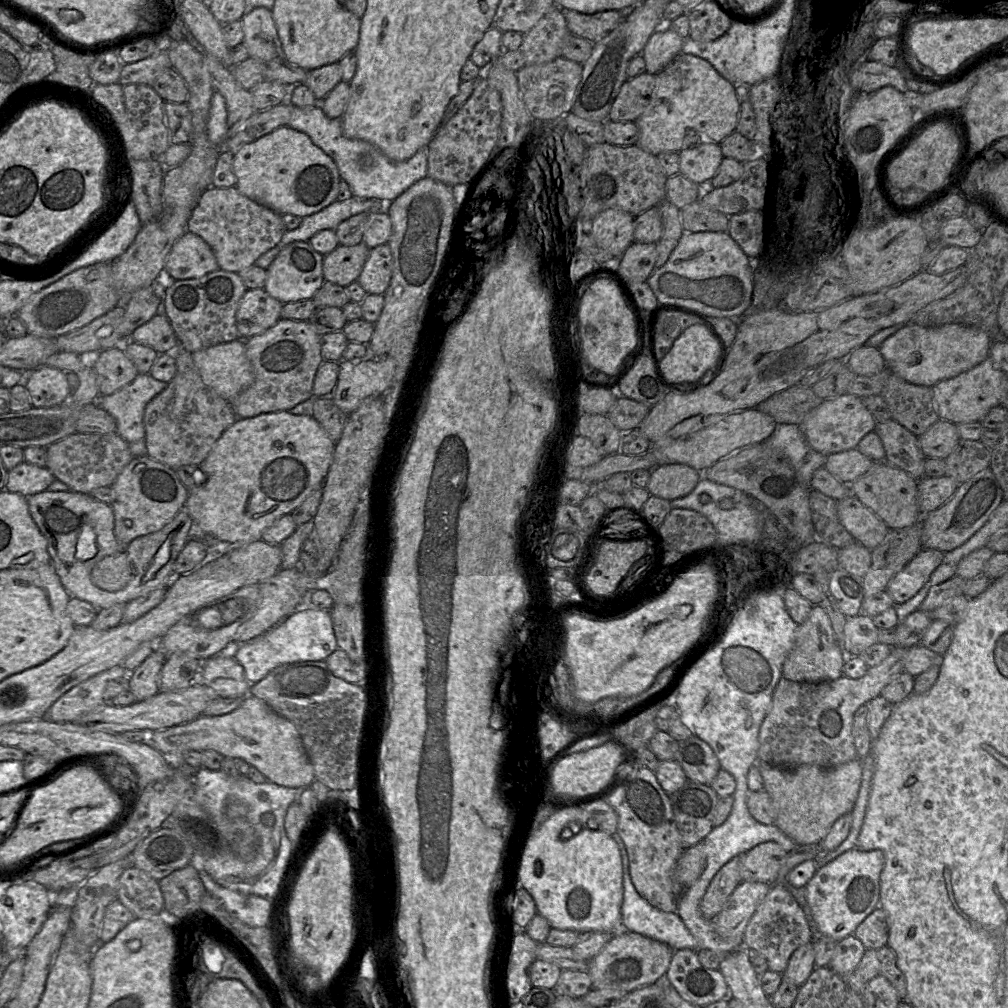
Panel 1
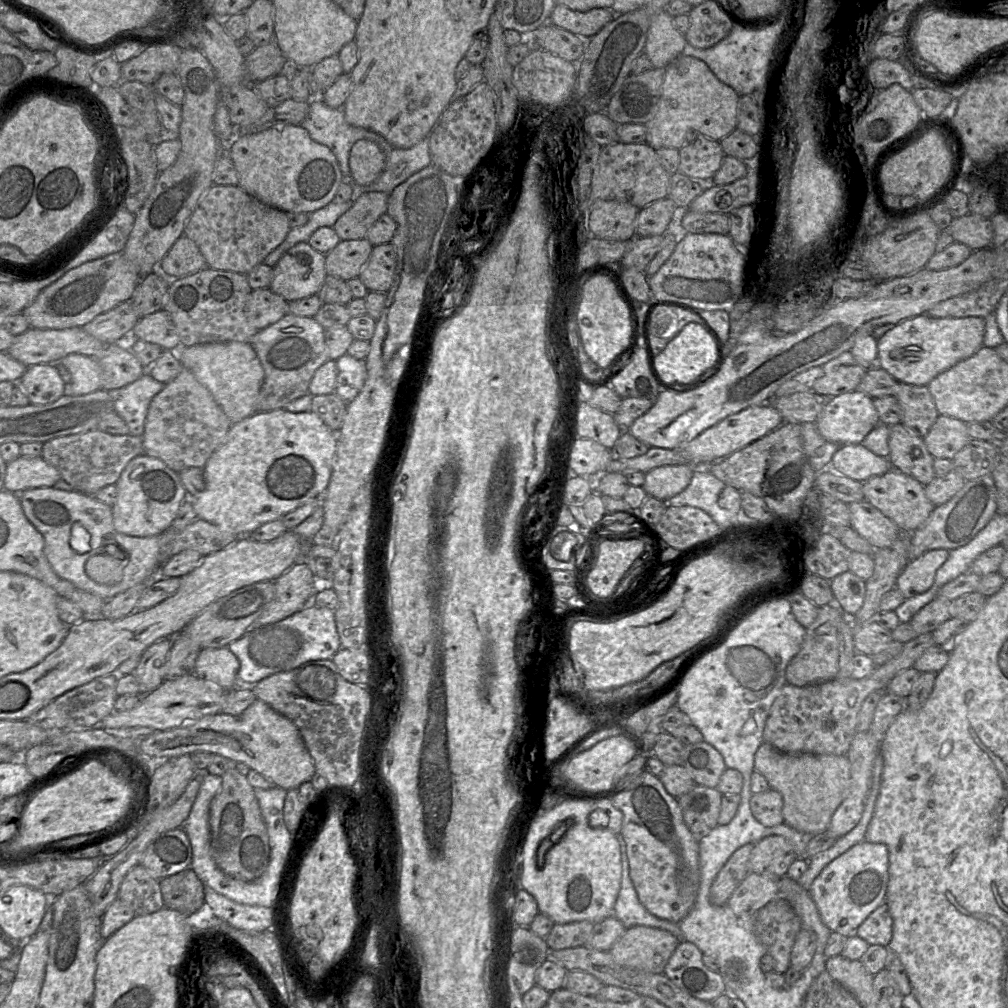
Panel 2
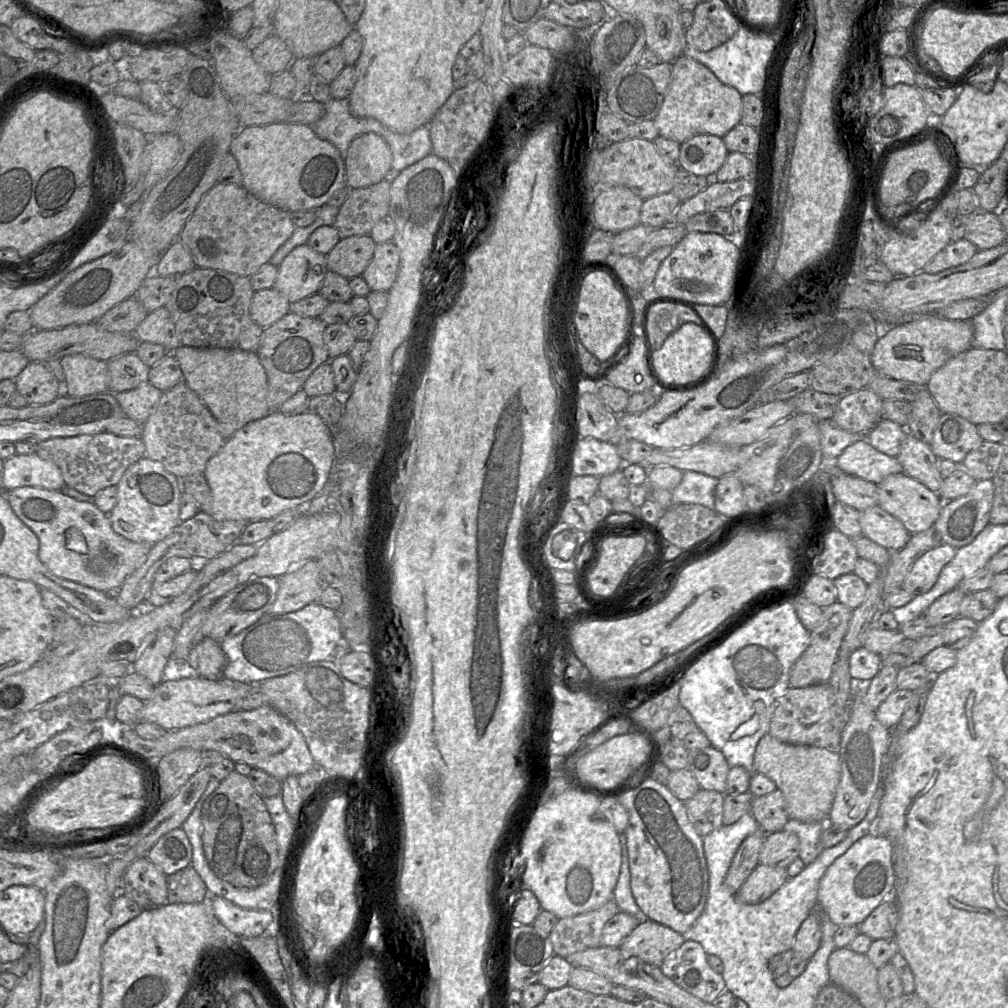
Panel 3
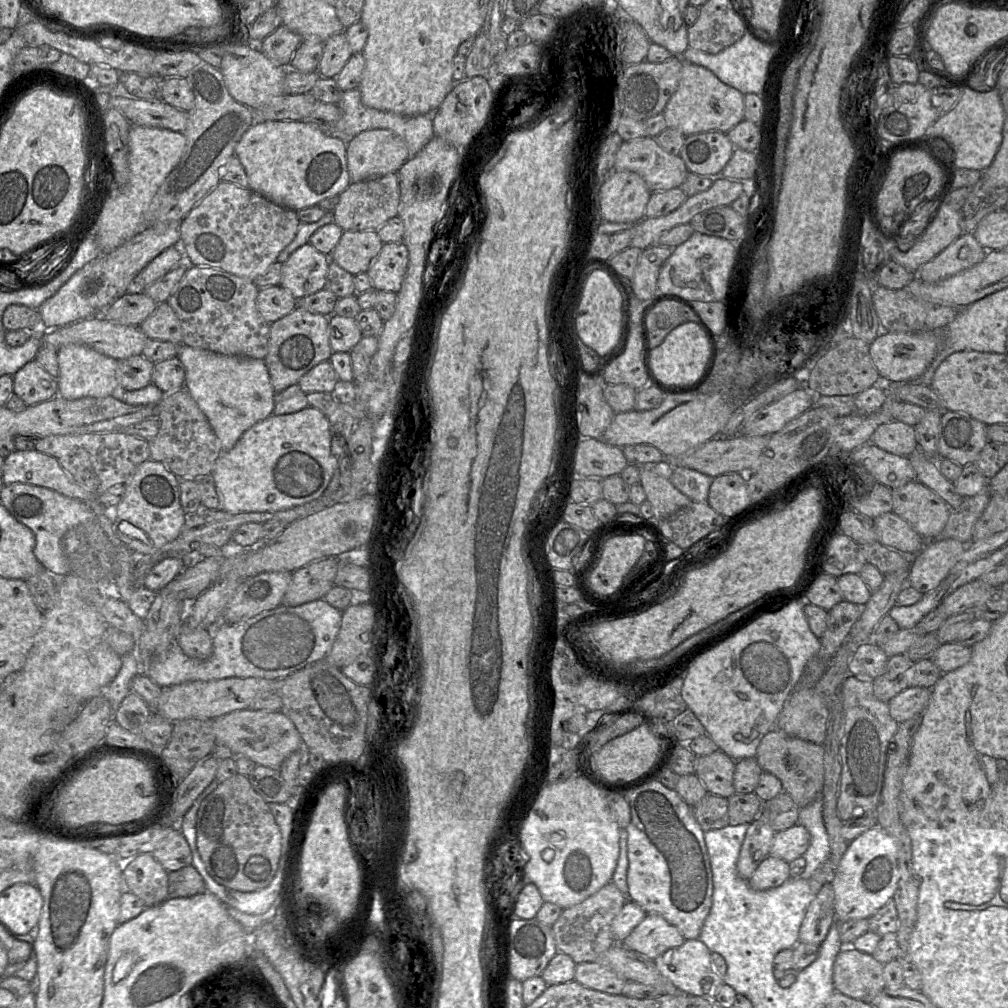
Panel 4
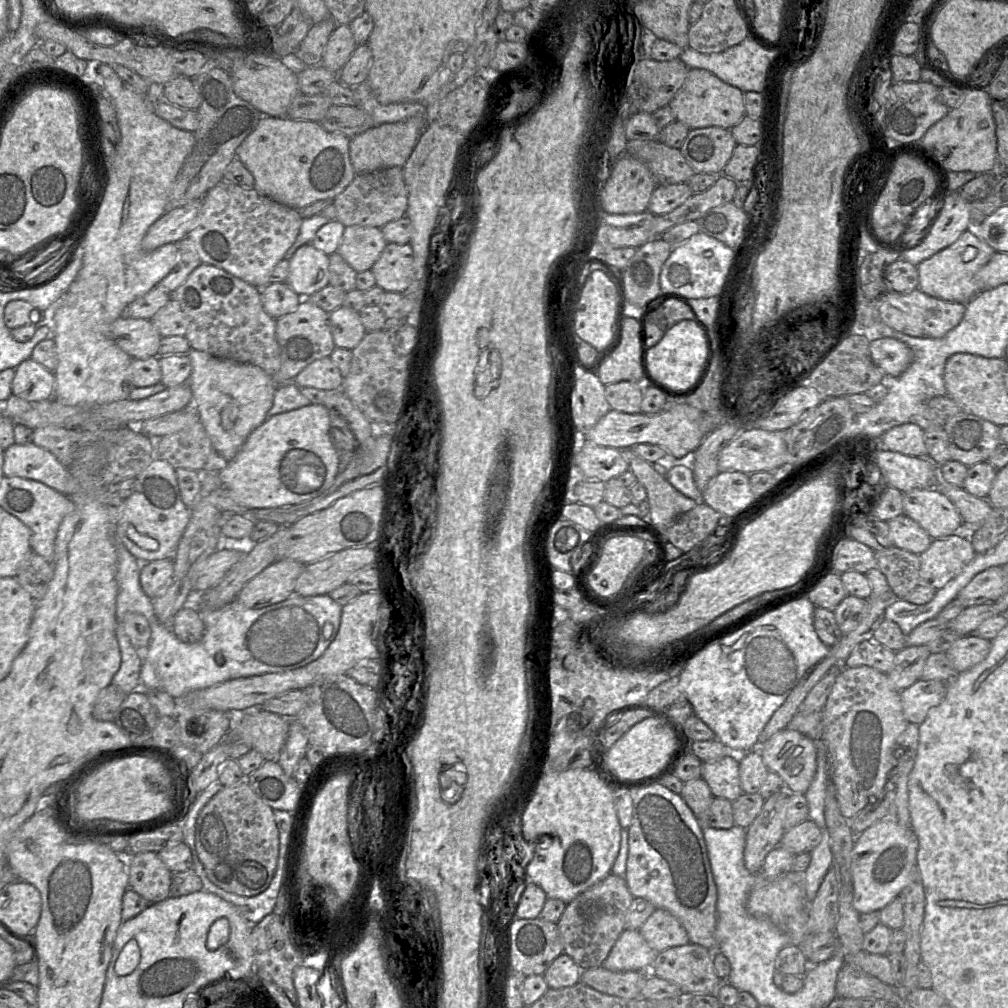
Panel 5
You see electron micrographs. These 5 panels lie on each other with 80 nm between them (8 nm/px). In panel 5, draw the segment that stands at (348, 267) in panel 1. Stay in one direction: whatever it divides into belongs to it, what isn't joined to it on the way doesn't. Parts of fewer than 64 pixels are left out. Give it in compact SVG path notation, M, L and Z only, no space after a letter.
M345 227L337 253L357 273L371 270L387 245L381 228Z

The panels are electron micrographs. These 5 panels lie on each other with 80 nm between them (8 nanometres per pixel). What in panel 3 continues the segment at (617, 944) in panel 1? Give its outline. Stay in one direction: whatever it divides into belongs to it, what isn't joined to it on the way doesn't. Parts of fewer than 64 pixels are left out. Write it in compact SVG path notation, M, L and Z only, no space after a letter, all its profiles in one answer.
M648 919L639 922L622 941L620 948L624 952L660 968L664 959L678 949L684 941L682 934Z

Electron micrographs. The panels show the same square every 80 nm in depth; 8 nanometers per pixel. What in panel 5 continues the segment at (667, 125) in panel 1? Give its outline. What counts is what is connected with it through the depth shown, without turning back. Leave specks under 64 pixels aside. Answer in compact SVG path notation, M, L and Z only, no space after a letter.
M690 69L683 86L670 101L676 121L690 130L705 127L732 129L746 116L745 93L705 69Z

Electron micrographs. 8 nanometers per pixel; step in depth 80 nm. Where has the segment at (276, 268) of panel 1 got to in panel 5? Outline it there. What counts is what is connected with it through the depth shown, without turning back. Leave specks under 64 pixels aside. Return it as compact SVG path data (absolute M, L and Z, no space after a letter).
M312 244L301 246L289 260L286 282L306 298L329 285L329 256Z

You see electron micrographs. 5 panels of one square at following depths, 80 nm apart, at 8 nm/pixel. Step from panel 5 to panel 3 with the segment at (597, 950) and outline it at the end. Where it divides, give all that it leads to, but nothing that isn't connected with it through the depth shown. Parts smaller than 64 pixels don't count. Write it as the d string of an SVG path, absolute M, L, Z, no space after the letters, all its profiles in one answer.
M610 899L594 910L559 919L549 935L554 954L567 957L575 952L601 946L605 923L619 911L616 901Z

